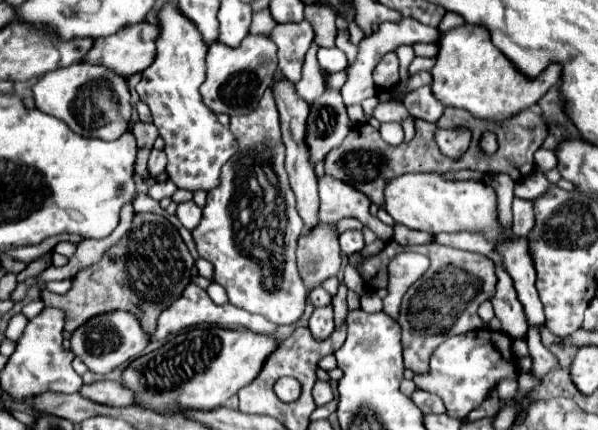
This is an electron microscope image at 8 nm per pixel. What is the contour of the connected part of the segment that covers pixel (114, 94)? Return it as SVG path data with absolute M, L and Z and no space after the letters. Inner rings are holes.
M79 62L61 70L51 70L35 82L33 92L35 92L35 104L39 110L67 122L67 126L81 136L115 140L131 128L129 84L127 84L127 78L119 76L111 68ZM77 92L79 92L79 122L71 112Z

